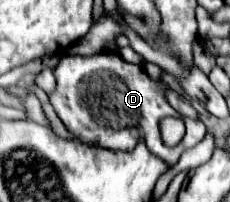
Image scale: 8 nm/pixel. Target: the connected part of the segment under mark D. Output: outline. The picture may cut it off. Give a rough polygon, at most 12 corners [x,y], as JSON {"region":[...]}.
{"region":[[118,53],[64,55],[50,105],[86,145],[168,165],[198,145],[184,117],[176,147],[160,119],[180,117],[168,85]]}

